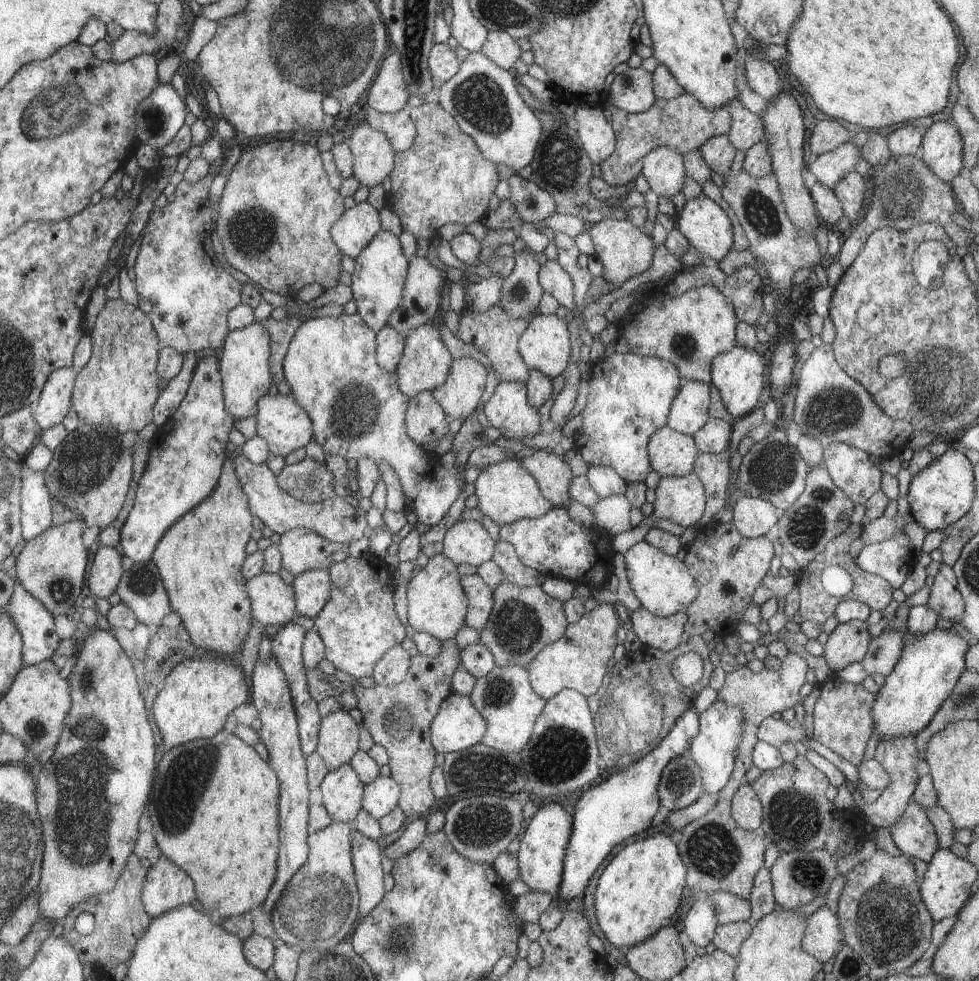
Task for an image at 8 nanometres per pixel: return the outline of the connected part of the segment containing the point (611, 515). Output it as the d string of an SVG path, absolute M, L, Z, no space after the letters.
M622 494L601 498L589 509L594 514L599 529L607 532L608 536L613 537L627 530L631 530L631 507L626 495Z

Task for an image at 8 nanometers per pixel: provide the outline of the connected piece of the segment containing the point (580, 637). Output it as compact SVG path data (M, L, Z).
M601 602L592 611L584 613L576 623L570 623L568 630L562 635L561 639L549 644L536 659L528 666L529 676L534 676L534 688L538 688L538 696L548 700L556 696L558 692L565 689L574 689L576 692L585 693L586 696L594 694L606 674L608 662L612 658L612 652L616 648L616 628L620 624L614 608L610 603Z

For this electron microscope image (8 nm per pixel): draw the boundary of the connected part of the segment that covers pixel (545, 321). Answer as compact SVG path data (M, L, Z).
M534 315L526 336L521 336L520 353L530 360L530 369L540 370L554 378L570 362L570 334L566 322L557 315Z

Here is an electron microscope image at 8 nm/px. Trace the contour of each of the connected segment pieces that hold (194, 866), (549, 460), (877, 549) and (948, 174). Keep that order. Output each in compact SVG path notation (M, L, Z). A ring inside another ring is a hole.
M222 729L209 739L192 740L192 742L171 748L162 756L162 768L158 768L158 780L154 780L153 792L150 795L150 822L152 833L156 839L161 854L168 860L174 861L178 868L185 869L196 882L198 902L202 904L203 911L214 916L218 921L226 918L240 916L240 914L252 910L255 906L263 904L268 896L268 891L274 884L277 873L278 860L278 778L272 772L273 767L268 766L258 752L242 742L241 737Z
M530 448L520 450L514 458L536 479L542 496L552 503L552 507L568 509L572 502L569 494L572 472L564 460L556 453Z
M898 532L890 540L864 545L856 561L862 570L881 576L896 589L908 578L915 556L908 535Z
M937 121L926 129L921 140L922 160L929 164L930 172L950 183L962 174L963 142L958 129L946 121Z

